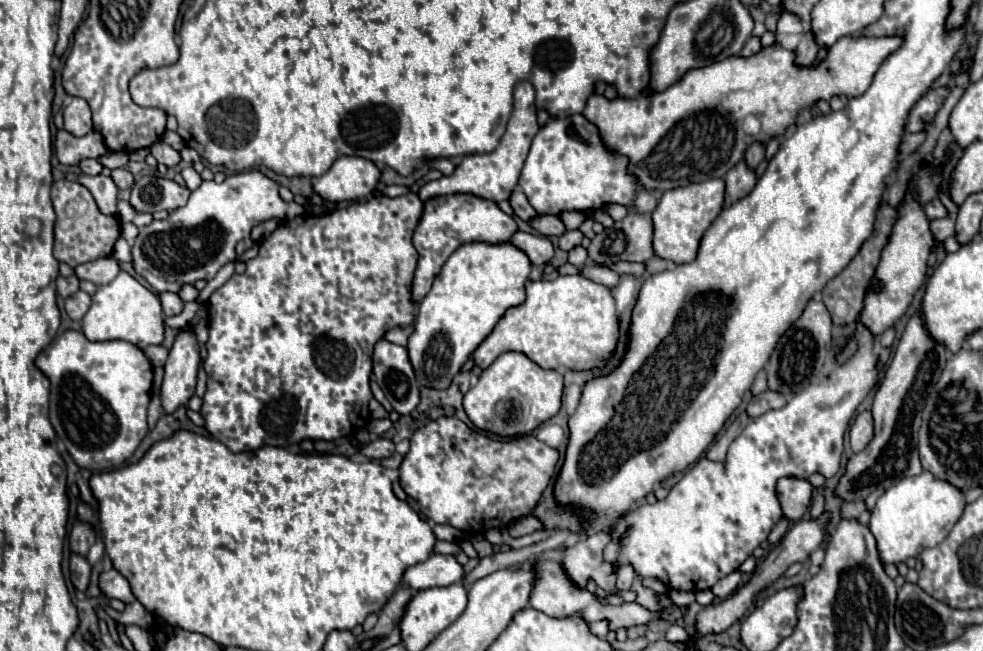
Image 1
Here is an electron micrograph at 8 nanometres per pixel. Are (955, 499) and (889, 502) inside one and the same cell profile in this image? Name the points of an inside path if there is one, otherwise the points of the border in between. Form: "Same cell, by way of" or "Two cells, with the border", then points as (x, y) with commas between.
Same cell, by way of (944, 509), (896, 512)

